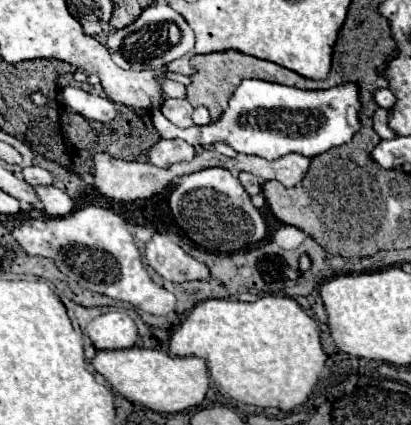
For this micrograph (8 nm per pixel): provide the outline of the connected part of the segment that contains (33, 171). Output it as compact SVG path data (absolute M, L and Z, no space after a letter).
M28 166L22 170L22 178L30 186L42 186L42 184L52 184L52 174L40 166Z

